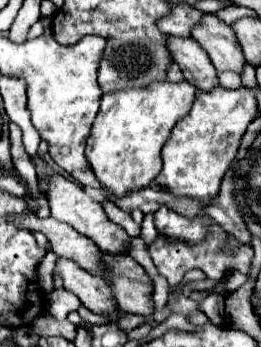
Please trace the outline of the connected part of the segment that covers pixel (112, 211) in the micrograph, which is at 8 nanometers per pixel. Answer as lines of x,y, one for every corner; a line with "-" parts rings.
108,201
108,203
104,203
104,211
106,211
106,215
112,223
116,223
128,233
130,237
139,237
141,233
141,226
136,225
134,221
132,221
132,217
130,217
130,213
123,211
112,201

